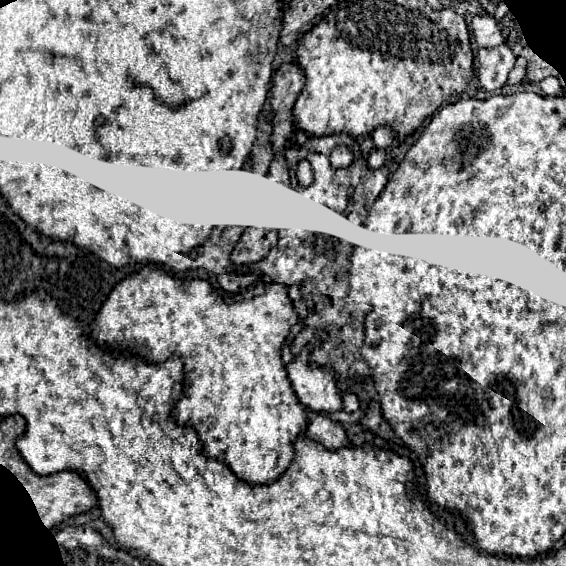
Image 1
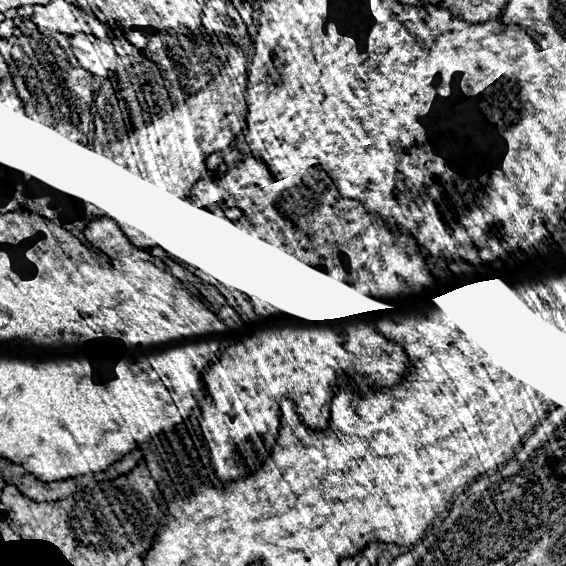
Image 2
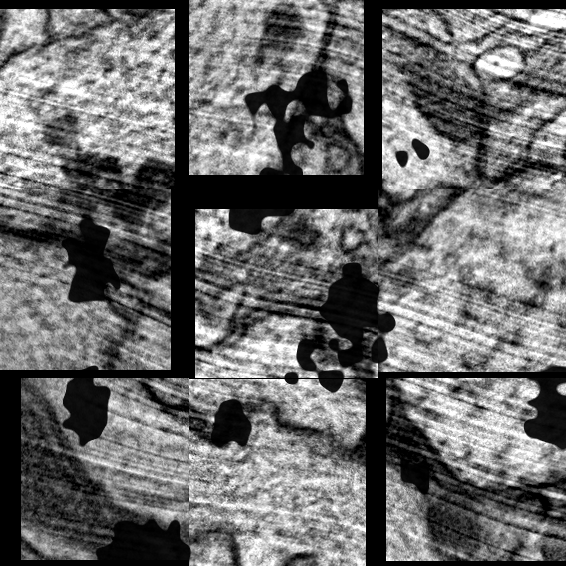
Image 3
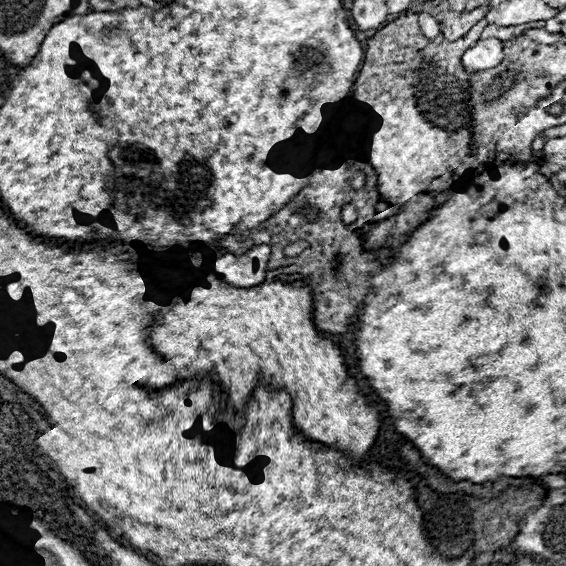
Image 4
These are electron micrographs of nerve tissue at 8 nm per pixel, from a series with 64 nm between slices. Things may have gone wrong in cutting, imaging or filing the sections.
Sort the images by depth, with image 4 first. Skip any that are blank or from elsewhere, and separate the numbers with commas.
4, 3, 1, 2

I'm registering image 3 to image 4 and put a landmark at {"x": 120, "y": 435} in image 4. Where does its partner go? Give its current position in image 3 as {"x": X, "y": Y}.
{"x": 144, "y": 435}

